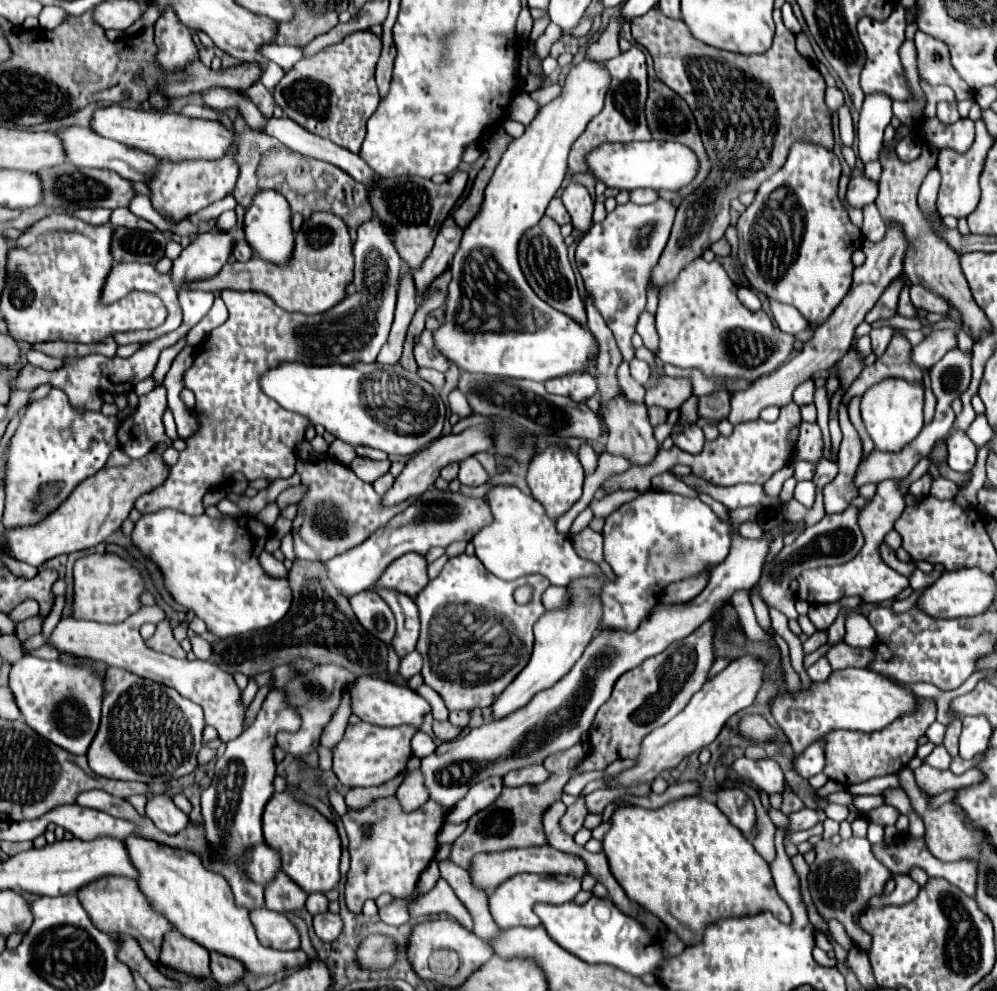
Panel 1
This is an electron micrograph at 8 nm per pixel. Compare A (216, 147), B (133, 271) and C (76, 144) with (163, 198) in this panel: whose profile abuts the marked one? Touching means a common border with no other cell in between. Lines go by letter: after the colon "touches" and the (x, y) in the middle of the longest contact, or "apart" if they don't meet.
A: touches (200, 158)
B: apart
C: touches (155, 172)

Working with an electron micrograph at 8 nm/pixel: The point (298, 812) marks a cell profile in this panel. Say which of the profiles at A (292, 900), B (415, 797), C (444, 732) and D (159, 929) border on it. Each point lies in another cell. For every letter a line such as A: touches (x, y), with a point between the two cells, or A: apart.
A: touches (294, 882)
B: apart
C: apart
D: apart

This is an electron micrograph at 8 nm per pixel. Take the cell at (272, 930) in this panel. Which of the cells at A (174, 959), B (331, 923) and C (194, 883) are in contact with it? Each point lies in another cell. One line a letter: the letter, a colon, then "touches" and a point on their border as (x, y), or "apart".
A: apart
B: apart
C: touches (263, 943)

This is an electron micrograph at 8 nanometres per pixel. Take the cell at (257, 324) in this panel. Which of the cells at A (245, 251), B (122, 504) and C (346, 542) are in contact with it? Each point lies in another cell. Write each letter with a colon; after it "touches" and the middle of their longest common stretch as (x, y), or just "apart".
A: apart
B: touches (154, 488)
C: touches (295, 464)

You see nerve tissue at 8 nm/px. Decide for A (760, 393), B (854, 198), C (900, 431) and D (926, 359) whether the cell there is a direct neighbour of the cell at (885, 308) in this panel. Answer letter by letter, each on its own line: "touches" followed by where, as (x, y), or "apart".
A: touches (882, 294)
B: apart
C: apart
D: apart

